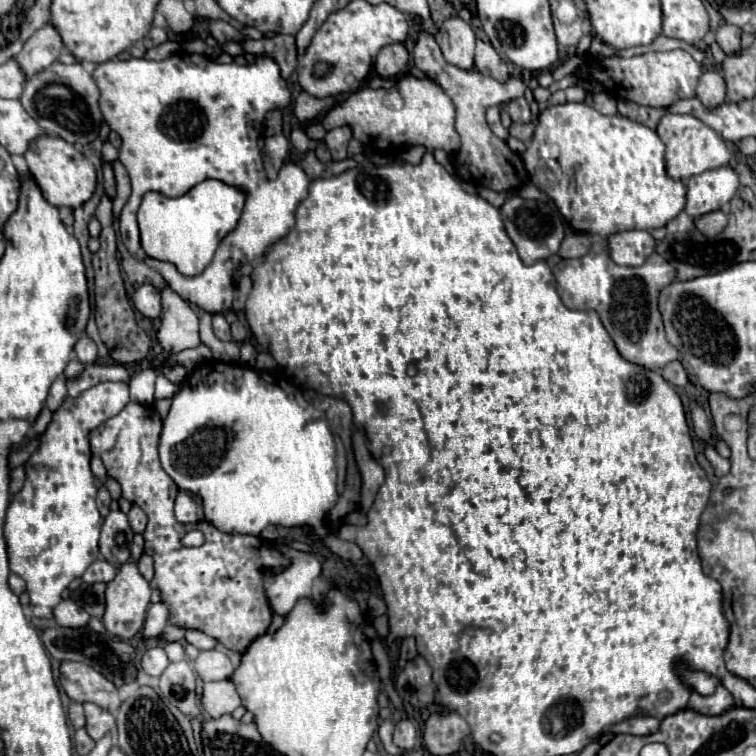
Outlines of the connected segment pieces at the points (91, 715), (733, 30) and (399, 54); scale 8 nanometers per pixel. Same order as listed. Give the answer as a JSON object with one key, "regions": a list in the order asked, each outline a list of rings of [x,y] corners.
{"regions":[[[[84,702],[84,714],[86,714],[86,732],[94,738],[100,740],[106,732],[114,728],[114,714],[98,708],[92,702]]],[[[722,24],[716,32],[716,42],[720,44],[720,48],[726,52],[726,54],[732,54],[740,48],[740,34],[742,30],[738,26],[732,26],[732,24]]],[[[390,44],[378,52],[374,68],[382,78],[396,78],[406,72],[406,64],[408,50],[404,48],[404,44]]]]}

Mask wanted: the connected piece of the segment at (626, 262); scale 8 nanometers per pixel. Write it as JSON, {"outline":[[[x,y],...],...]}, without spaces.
{"outline":[[[626,230],[608,238],[610,256],[620,266],[640,266],[656,250],[656,240],[644,230]]]}

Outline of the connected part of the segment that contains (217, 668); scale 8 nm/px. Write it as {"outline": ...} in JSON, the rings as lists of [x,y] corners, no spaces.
{"outline":[[[206,650],[200,652],[200,656],[194,660],[194,670],[204,682],[214,682],[214,680],[228,680],[234,672],[234,666],[226,654],[218,650]]]}

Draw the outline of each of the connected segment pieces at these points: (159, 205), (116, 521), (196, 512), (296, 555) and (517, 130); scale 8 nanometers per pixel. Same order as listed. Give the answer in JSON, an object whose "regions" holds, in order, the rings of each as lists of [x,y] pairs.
{"regions":[[[[204,180],[180,198],[166,198],[158,192],[148,192],[138,210],[142,248],[156,260],[176,264],[184,276],[196,276],[212,262],[220,240],[236,226],[242,208],[244,192],[218,180]]],[[[120,510],[110,512],[102,524],[102,534],[100,534],[102,556],[114,566],[122,566],[124,562],[130,560],[132,536],[134,532],[128,524],[126,514]]],[[[184,490],[178,492],[176,496],[176,506],[174,506],[174,514],[176,514],[176,520],[182,522],[182,524],[188,524],[188,522],[200,522],[204,520],[204,514],[202,514],[202,508],[192,500],[192,496]]],[[[280,546],[282,552],[288,552],[288,558],[292,558],[290,566],[278,574],[268,576],[268,600],[272,600],[272,612],[286,616],[298,598],[312,596],[312,582],[320,576],[320,562],[306,552],[290,550],[286,546]]],[[[530,122],[530,124],[512,124],[510,126],[510,136],[518,138],[522,142],[528,142],[532,138],[532,134],[534,134],[534,126],[536,126],[534,122]]]]}

